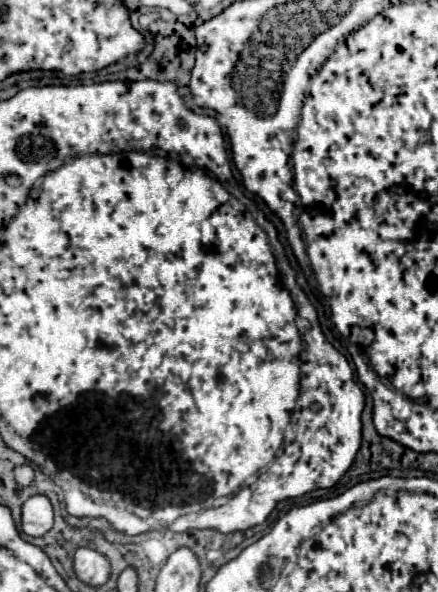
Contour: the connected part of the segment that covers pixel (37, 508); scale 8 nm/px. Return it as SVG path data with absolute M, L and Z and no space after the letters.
M32 495L22 507L22 531L30 537L40 537L52 529L54 511L46 495Z

